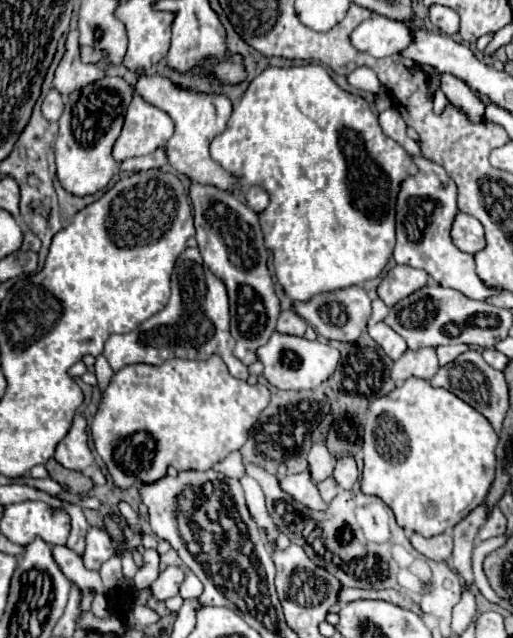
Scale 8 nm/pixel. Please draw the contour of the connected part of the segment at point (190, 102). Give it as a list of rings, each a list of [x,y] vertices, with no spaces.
[[[146,73],[138,75],[136,93],[144,101],[152,103],[154,107],[166,111],[172,117],[176,129],[170,141],[166,143],[166,155],[170,165],[178,173],[186,175],[194,183],[214,185],[216,189],[222,189],[228,193],[234,193],[240,187],[238,177],[234,177],[232,173],[226,173],[216,161],[210,159],[210,141],[224,131],[224,119],[228,119],[232,113],[232,103],[224,93],[200,93],[194,89],[184,89],[172,83],[172,79],[164,75],[146,75]]]

